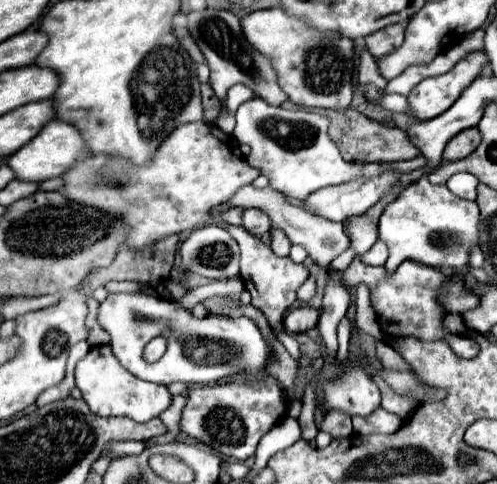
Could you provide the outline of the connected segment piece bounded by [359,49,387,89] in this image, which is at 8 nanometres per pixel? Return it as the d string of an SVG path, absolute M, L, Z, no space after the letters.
M367 49L361 53L359 75L363 75L363 77L359 77L359 83L363 83L363 85L375 85L377 89L385 89L385 85L387 85L387 81L383 77L377 77L377 65Z

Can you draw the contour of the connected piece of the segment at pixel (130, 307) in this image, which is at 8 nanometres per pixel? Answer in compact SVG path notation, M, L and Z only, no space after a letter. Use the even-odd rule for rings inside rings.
M113 293L109 295L101 307L99 307L99 323L101 327L111 335L111 349L115 353L115 357L121 361L121 365L131 371L133 375L137 375L139 379L145 381L153 381L153 383L163 383L169 385L173 381L187 381L187 383L201 383L201 385L215 385L221 379L227 379L231 375L237 373L245 373L249 377L255 377L259 373L267 371L267 365L275 361L273 357L273 347L269 345L269 341L263 337L261 329L257 327L255 321L251 321L249 317L237 317L237 319L229 319L229 317L219 317L219 315L211 315L211 317L203 317L203 319L195 319L191 315L191 311L179 309L173 303L165 301L165 299L157 299L153 295L143 295L143 293ZM157 335L167 337L167 353L155 361L149 363L143 359L143 349L145 345L155 339Z

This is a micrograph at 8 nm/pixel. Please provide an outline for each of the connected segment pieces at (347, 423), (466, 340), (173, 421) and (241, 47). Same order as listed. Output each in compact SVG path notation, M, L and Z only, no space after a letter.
M327 413L321 423L321 431L329 433L331 437L351 437L351 419L343 417L343 413Z
M355 257L351 265L339 275L341 283L345 287L357 289L361 283L367 285L371 293L371 305L377 313L377 321L381 325L381 331L387 337L415 337L421 341L445 341L459 357L473 359L479 353L479 343L471 337L463 337L457 333L451 333L443 327L443 319L447 311L439 303L439 295L443 285L451 279L451 275L445 275L439 269L419 265L415 261L403 261L395 273L387 273L385 267L371 267L361 261L361 257Z
M182 395L173 396L171 405L159 415L159 418L165 423L168 428L167 433L161 437L156 437L149 440L150 444L169 443L177 438L180 433L180 420L182 410L186 404L186 398Z
M205 9L197 13L189 13L187 19L189 19L189 31L195 37L197 45L201 47L205 61L211 69L211 87L221 101L225 101L227 91L237 83L243 83L249 89L253 89L255 97L261 97L269 105L281 105L287 99L285 91L277 83L277 73L273 69L271 59L259 53L245 39L237 15L233 15L231 11L221 11L221 9Z

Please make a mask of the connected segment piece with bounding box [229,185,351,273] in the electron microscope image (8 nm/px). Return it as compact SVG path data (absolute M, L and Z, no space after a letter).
M247 185L247 187L239 189L239 191L235 193L235 197L231 197L229 205L231 205L231 207L245 207L245 209L247 209L247 207L257 207L257 209L265 211L265 213L269 215L269 219L271 219L271 227L283 231L293 245L301 245L301 247L307 251L307 255L309 255L321 269L325 269L327 273L333 271L333 269L331 269L331 261L333 261L337 255L341 255L341 253L351 245L351 241L349 241L347 233L343 231L343 225L341 225L341 223L333 223L333 221L327 221L327 219L323 219L323 217L315 217L315 215L307 213L305 209L295 207L295 205L287 203L281 193L275 193L275 189L269 189L269 187L265 187L265 189L255 189L255 187Z

